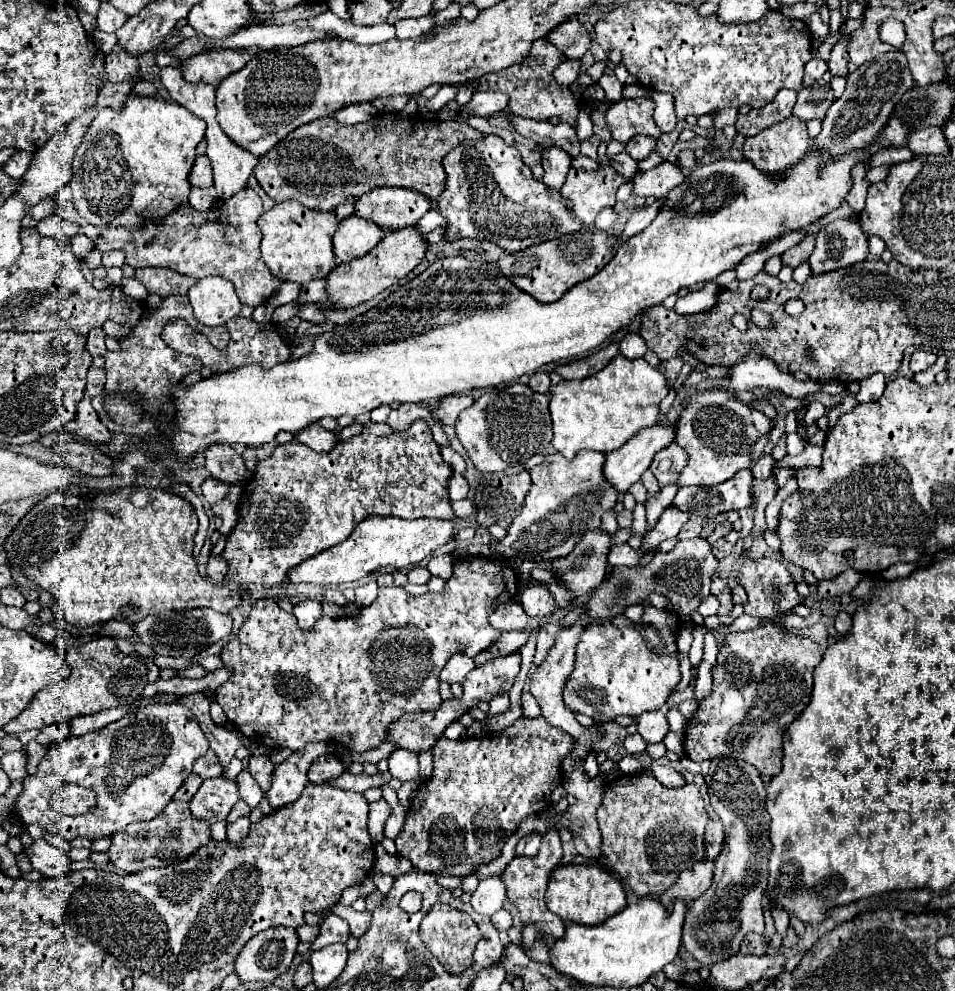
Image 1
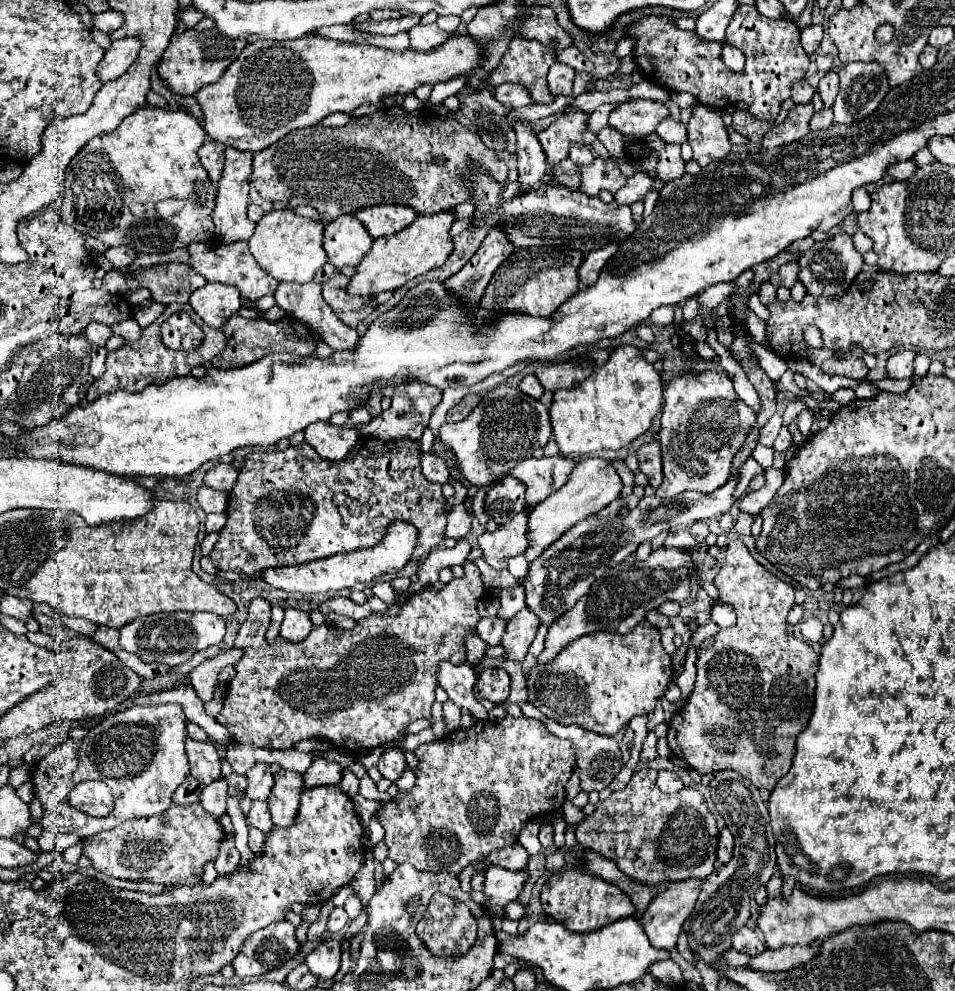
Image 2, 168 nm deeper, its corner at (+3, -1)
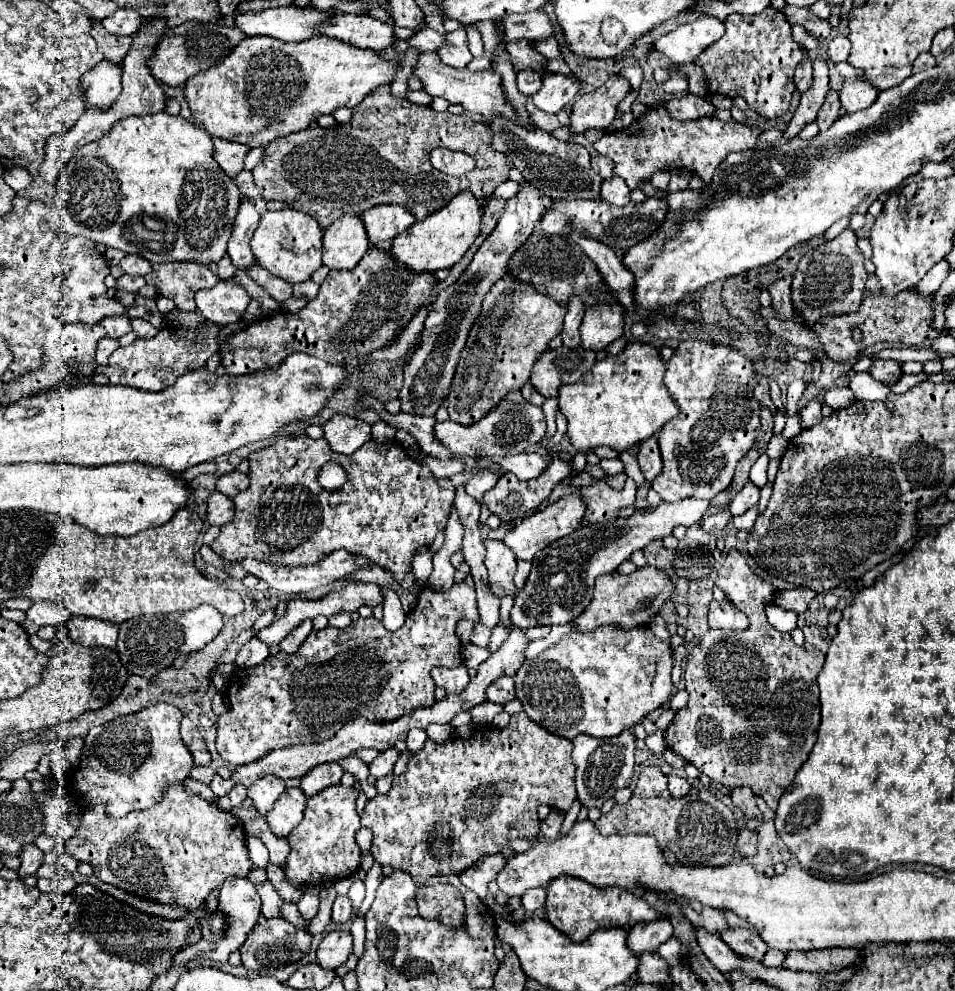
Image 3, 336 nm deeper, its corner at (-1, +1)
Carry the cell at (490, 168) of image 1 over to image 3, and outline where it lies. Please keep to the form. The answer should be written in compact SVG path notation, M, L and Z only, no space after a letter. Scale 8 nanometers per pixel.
M647 198L645 202L629 202L625 208L607 204L605 200L555 200L555 212L545 212L541 218L541 228L549 234L561 234L567 230L567 216L579 224L579 228L591 232L595 240L603 240L603 244L611 246L615 252L629 250L631 246L647 240L655 230L665 222L669 208L667 202L659 198Z

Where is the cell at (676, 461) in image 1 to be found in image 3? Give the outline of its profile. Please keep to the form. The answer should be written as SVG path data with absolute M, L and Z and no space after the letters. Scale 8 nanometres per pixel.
M651 436L643 444L639 444L637 460L639 460L641 472L647 482L651 482L661 472L661 452L659 452L659 444L657 444L655 436Z

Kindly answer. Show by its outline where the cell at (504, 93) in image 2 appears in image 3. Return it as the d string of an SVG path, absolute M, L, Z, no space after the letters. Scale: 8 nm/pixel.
M525 68L523 72L517 72L517 86L525 96L535 94L541 88L541 82L543 82L543 76L533 68Z

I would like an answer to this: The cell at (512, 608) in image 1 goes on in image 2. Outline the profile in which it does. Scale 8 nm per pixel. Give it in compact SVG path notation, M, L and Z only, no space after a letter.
M491 616L491 618L481 618L477 624L477 634L479 638L483 638L489 646L501 644L503 634L507 628L507 620L499 618L499 616Z

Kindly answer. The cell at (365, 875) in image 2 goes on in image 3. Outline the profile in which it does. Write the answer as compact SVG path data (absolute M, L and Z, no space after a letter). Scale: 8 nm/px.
M359 916L353 920L353 926L351 926L351 934L353 936L353 953L360 958L364 953L365 944L365 918Z

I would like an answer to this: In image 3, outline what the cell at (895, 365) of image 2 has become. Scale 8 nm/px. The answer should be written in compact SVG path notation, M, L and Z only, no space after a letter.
M873 360L871 364L871 376L883 384L891 384L893 380L897 380L901 376L901 362L895 360Z

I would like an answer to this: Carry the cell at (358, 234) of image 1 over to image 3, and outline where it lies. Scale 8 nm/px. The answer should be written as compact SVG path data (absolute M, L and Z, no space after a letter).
M341 216L323 234L323 264L331 270L353 270L369 248L361 218Z

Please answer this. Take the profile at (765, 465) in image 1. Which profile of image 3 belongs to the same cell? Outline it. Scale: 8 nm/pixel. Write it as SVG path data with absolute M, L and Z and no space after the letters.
M747 482L747 484L743 486L743 490L739 490L739 492L735 494L735 498L731 500L731 504L729 504L731 514L733 514L733 516L739 516L739 514L745 514L749 508L757 506L757 502L759 502L759 492L761 492L761 490L757 490L753 484Z

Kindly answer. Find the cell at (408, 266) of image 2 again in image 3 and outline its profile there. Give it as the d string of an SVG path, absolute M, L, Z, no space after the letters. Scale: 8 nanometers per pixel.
M463 190L439 212L429 214L427 218L415 222L409 230L399 234L393 240L391 254L395 256L395 260L403 262L413 272L435 272L441 268L451 268L463 258L473 240L479 236L483 210L485 210L483 200L475 198L469 190Z

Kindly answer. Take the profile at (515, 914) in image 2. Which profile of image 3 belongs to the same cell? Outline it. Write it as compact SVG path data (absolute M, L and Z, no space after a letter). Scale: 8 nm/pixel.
M533 888L533 890L527 890L521 900L523 900L523 908L533 914L535 910L539 910L543 904L545 904L545 898L547 898L547 892L545 888Z

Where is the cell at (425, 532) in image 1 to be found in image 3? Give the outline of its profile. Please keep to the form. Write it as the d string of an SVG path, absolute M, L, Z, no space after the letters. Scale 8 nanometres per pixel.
M335 550L331 552L329 556L325 556L323 560L319 560L317 564L313 566L297 566L297 568L287 568L287 566L275 566L275 564L263 564L259 560L243 560L241 562L243 568L257 576L259 580L267 582L271 588L279 590L279 592L287 592L287 594L301 594L301 592L307 592L307 590L313 590L313 588L319 588L319 586L327 586L327 584L333 584L335 580L343 578L345 574L349 572L355 572L357 568L363 568L363 566L371 566L371 562L359 558L359 556L351 556L347 550Z

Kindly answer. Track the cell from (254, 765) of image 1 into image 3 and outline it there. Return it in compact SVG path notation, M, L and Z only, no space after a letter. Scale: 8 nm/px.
M263 776L255 780L251 788L247 788L247 796L255 802L255 810L259 814L267 814L283 792L285 792L285 784L283 780L275 780L275 776Z

